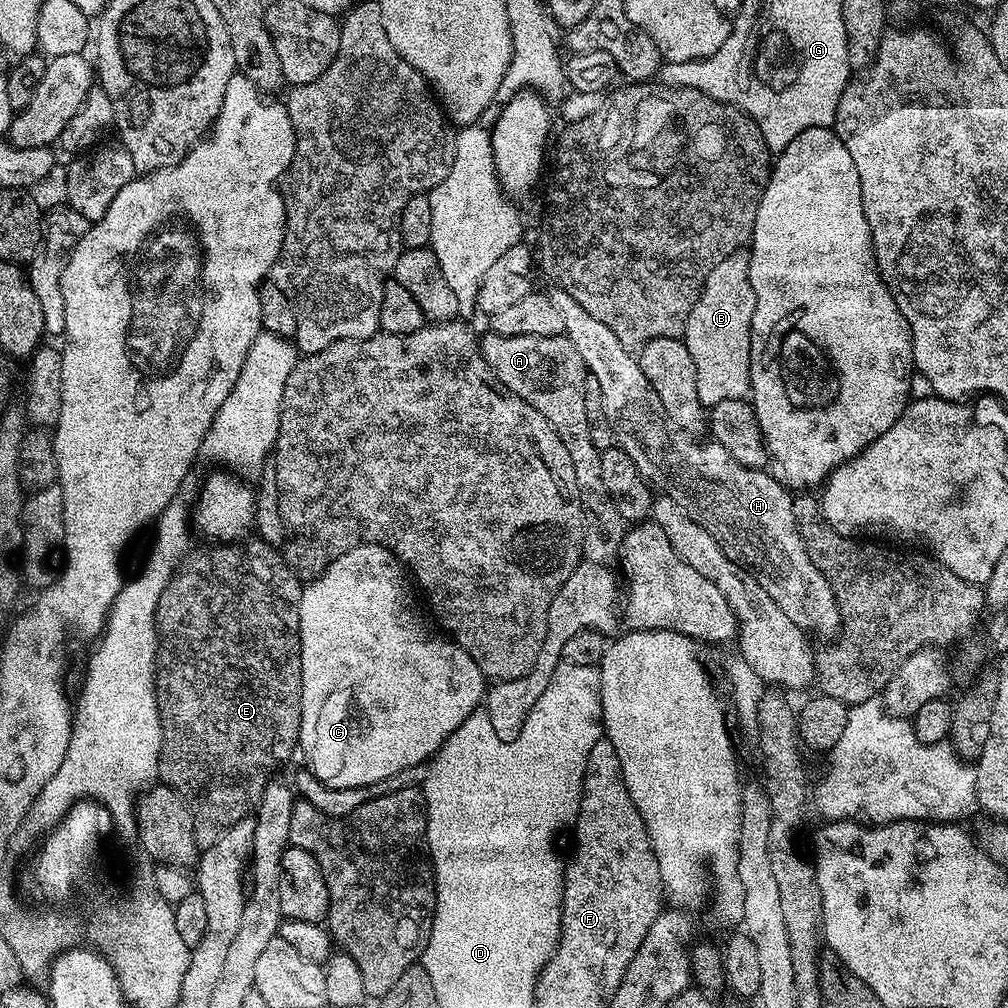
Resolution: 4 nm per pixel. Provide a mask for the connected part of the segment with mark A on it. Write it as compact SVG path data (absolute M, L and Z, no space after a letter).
M491 330L485 331L484 336L479 337L480 353L486 358L490 370L509 388L518 398L522 398L530 406L534 406L546 421L547 427L562 438L562 446L566 446L566 454L570 454L570 462L574 462L574 482L578 486L580 505L584 511L584 551L583 559L590 564L607 565L608 560L615 561L624 547L624 534L626 521L622 514L618 514L618 506L610 498L606 490L606 482L602 482L602 449L594 446L594 438L590 438L590 426L586 418L586 382L590 375L584 367L582 354L574 350L574 346L568 341L568 337L547 336L538 338L532 334L521 336L503 336Z

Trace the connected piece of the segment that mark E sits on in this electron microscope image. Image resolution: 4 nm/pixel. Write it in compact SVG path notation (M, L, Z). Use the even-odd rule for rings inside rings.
M252 540L249 544L240 544L244 542L232 542L227 546L216 546L220 548L208 548L201 556L192 556L184 565L181 563L179 567L172 573L172 580L166 586L166 590L162 590L162 594L158 598L158 606L156 607L156 705L160 711L160 729L162 730L162 742L160 743L160 766L158 776L162 783L170 790L178 793L184 799L184 805L188 808L188 813L192 816L192 825L196 831L197 841L211 842L217 836L227 830L231 824L245 819L255 809L260 802L260 796L264 793L264 788L269 780L273 779L276 767L283 760L288 760L297 751L300 743L300 719L302 718L302 670L300 669L300 593L302 591L301 577L297 576L287 564L284 563L284 557L279 551L276 552L264 540Z

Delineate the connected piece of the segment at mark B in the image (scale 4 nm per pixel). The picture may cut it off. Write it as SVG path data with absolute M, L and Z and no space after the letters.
M741 250L732 252L704 280L704 288L700 292L694 310L688 316L688 325L684 327L682 337L684 345L690 350L690 358L694 358L696 377L698 378L698 398L706 406L726 402L726 398L745 399L749 395L750 382L750 338L752 337L752 319L754 318L754 290L750 286L748 273L748 252Z

